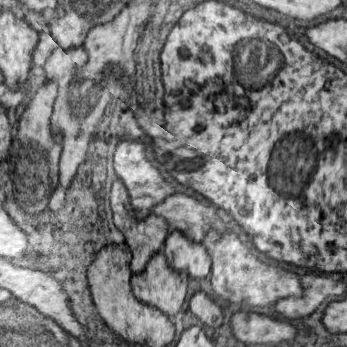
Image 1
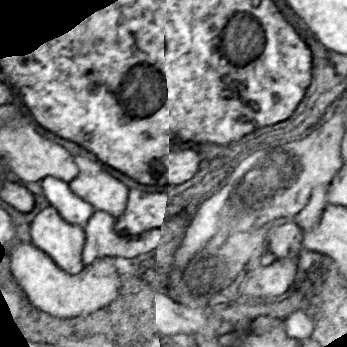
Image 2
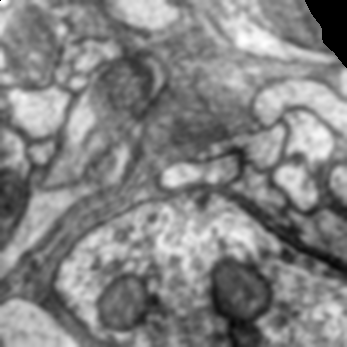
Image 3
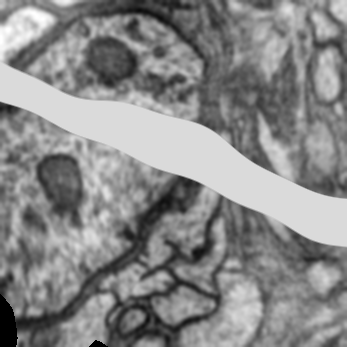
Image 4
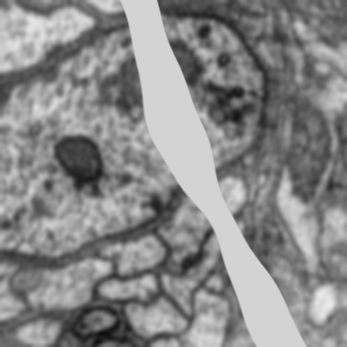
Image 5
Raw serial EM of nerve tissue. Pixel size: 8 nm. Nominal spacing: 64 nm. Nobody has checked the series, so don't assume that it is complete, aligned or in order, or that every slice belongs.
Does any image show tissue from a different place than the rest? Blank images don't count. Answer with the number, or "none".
none

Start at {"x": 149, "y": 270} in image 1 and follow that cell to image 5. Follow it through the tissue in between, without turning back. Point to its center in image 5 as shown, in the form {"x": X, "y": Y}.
{"x": 164, "y": 318}

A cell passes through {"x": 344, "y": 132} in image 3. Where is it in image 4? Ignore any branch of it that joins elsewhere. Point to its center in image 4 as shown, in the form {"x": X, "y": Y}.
{"x": 214, "y": 338}

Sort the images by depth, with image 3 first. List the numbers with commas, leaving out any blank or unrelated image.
3, 1, 2, 4, 5

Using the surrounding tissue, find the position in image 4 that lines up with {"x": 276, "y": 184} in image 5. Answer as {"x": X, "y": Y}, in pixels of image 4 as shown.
{"x": 255, "y": 128}

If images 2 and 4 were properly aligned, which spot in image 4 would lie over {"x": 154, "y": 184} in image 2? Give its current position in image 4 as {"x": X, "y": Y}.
{"x": 137, "y": 240}

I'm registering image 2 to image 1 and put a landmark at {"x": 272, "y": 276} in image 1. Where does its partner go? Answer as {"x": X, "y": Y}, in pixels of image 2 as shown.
{"x": 16, "y": 126}

